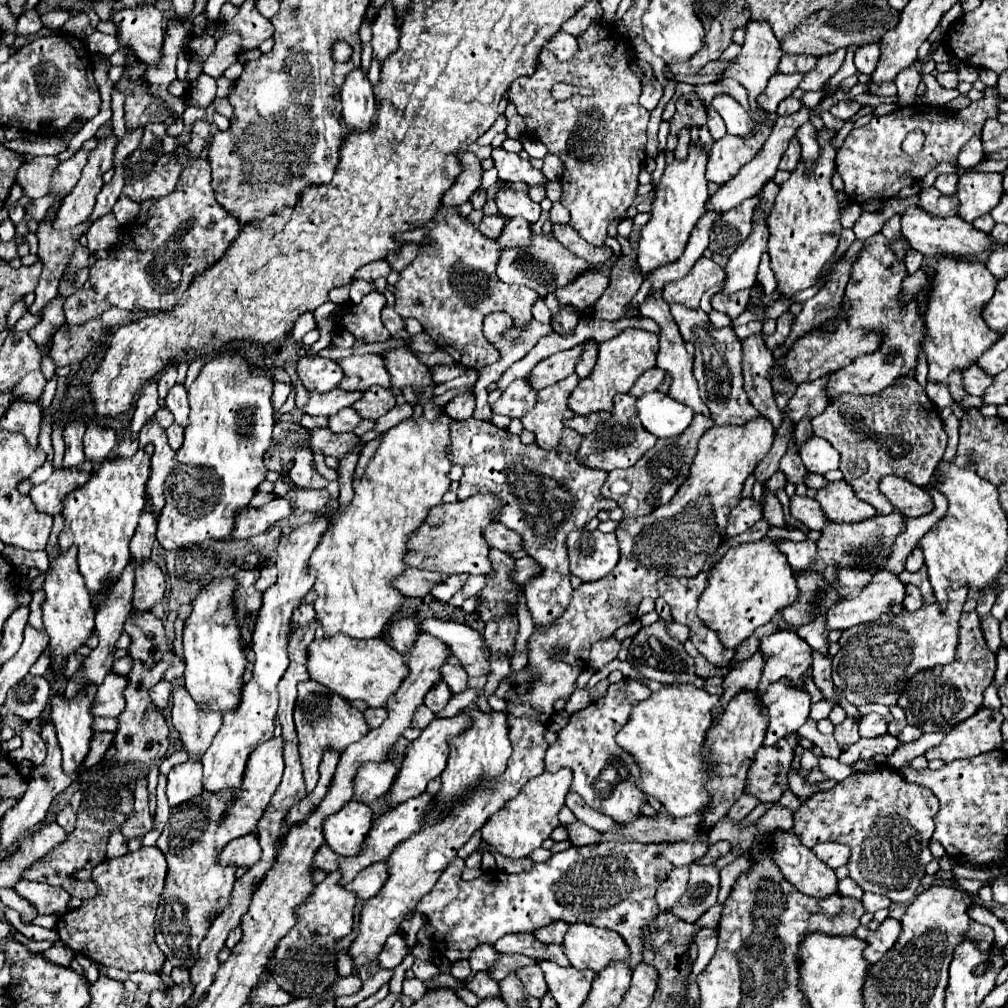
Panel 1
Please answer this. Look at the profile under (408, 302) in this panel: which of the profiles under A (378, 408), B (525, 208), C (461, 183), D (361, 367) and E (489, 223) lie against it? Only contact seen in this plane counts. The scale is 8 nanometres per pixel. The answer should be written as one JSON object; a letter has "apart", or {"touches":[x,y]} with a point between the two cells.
{"A":"apart","B":{"touches":[522,218]},"C":{"touches":[448,207]},"D":"apart","E":{"touches":[487,236]}}

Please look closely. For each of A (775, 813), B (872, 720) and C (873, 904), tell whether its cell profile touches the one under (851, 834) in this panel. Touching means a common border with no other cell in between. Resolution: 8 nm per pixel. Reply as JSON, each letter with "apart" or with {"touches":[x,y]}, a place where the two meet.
{"A":{"touches":[793,822]},"B":"apart","C":{"touches":[879,894]}}

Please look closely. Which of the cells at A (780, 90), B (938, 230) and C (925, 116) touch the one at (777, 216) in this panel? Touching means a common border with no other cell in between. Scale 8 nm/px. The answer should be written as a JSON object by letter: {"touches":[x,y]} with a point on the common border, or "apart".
{"A":"apart","B":"apart","C":{"touches":[834,159]}}

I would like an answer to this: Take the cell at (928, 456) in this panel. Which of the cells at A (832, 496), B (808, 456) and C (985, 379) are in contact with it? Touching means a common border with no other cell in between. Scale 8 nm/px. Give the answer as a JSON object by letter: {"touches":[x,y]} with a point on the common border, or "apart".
{"A":{"touches":[859,496]},"B":{"touches":[832,446]},"C":"apart"}

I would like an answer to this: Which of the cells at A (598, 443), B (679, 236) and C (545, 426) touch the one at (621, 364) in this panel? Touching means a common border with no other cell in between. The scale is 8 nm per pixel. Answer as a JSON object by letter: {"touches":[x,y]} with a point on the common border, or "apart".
{"A":{"touches":[615,396]},"B":"apart","C":{"touches":[569,398]}}

